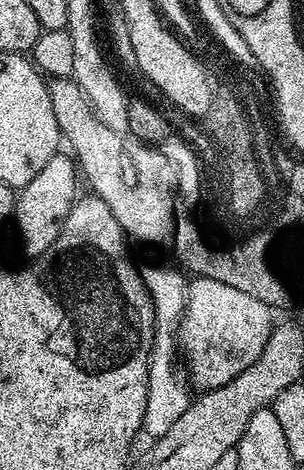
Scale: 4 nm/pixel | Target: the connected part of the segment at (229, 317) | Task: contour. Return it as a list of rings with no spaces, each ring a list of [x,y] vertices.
[[[193,278],[188,285],[178,345],[191,384],[200,391],[217,389],[261,357],[274,328],[273,310],[252,295],[216,279]]]

